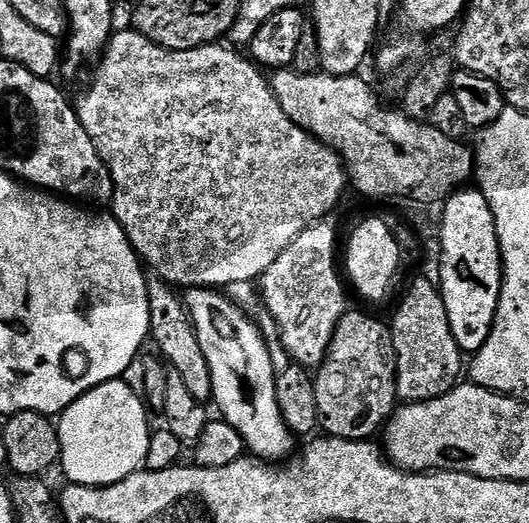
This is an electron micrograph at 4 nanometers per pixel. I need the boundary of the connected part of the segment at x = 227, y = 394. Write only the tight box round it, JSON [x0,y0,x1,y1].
[184,287,296,461]

